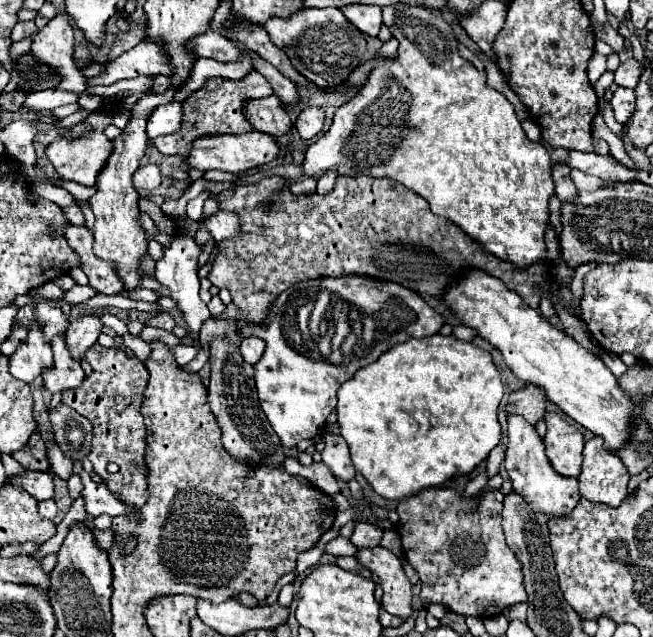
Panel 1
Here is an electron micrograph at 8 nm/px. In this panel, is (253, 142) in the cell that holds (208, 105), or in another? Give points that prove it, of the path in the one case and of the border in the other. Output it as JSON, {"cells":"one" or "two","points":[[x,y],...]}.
{"cells":"two","points":[[185,160],[189,157],[191,148],[193,147],[194,141],[196,141],[196,139],[210,138],[214,135],[242,134],[252,132],[255,130]]}

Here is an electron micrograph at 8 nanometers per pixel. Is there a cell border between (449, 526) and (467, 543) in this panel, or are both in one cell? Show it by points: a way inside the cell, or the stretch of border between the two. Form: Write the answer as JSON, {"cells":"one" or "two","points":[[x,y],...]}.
{"cells":"one","points":[[460,532]]}

